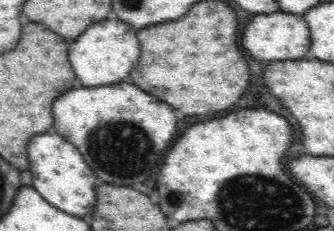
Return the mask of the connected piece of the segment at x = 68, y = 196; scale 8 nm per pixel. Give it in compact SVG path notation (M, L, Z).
M37 134L29 142L29 168L33 175L32 187L51 206L67 214L93 214L95 206L95 174L83 162L79 150L63 140L59 134Z

